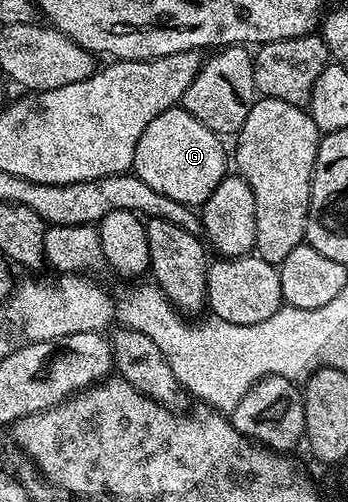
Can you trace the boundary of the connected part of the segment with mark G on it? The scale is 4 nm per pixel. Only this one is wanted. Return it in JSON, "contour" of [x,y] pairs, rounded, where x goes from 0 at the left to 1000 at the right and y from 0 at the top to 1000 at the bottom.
{"contour":[[[506,211],[451,227],[451,235],[417,251],[394,281],[382,343],[417,363],[417,371],[440,371],[451,386],[474,386],[497,394],[497,402],[569,416],[655,349],[658,303],[641,297],[641,287],[644,281],[601,259],[601,251],[555,235],[555,227],[526,213]]]}

